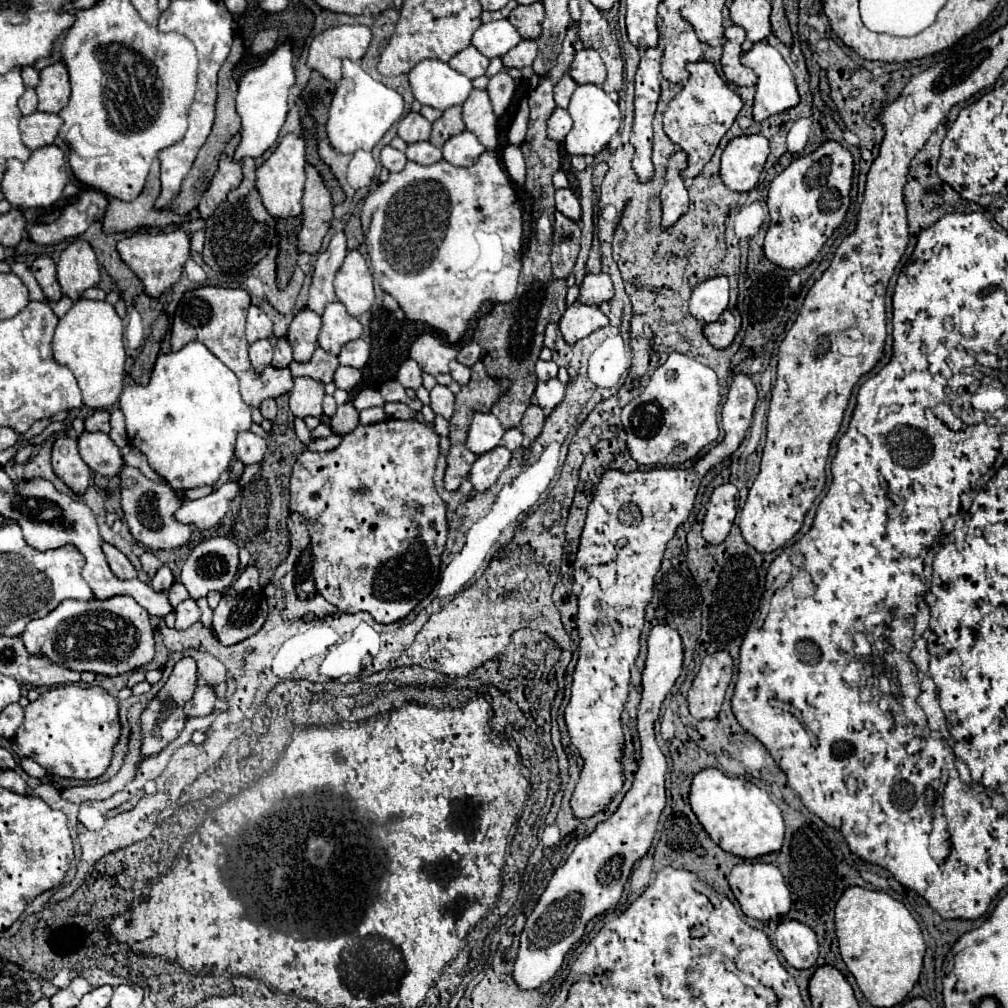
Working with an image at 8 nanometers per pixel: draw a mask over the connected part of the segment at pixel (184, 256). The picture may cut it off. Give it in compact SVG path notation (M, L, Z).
M184 230L174 232L160 232L160 234L134 234L122 242L118 242L120 258L138 274L138 278L144 282L146 294L152 298L158 298L162 292L166 292L170 286L174 286L182 274L182 268L186 260L190 258L190 236Z

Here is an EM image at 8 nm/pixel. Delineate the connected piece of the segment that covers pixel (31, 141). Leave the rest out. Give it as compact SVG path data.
M34 112L20 120L20 134L22 142L28 150L36 150L54 142L58 130L62 126L62 118L58 114L44 114Z

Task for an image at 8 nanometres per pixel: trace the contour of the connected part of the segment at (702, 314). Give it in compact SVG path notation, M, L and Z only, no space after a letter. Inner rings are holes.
M708 278L690 296L690 314L700 322L714 322L728 306L728 278Z

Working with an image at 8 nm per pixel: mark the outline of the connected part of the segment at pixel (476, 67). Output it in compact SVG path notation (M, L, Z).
M468 46L466 50L458 52L454 58L450 58L450 68L454 68L456 72L468 76L470 80L482 76L490 64L490 60L486 56L482 56L474 46Z

